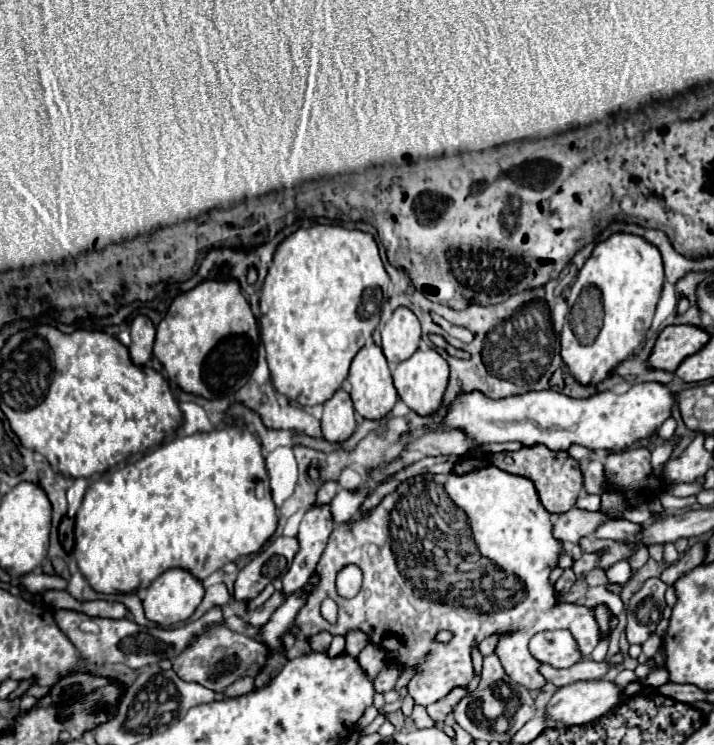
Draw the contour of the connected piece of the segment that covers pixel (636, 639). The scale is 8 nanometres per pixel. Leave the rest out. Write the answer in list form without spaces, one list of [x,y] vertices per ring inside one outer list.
[[[650,578],[644,582],[642,590],[632,596],[628,606],[628,626],[626,638],[630,644],[644,644],[656,630],[662,610],[664,610],[664,592],[668,584],[660,578]]]

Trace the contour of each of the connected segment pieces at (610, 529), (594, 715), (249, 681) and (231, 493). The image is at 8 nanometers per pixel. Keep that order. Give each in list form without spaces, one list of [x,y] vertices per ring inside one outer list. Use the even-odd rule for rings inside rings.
[[[610,520],[606,524],[602,524],[594,536],[596,538],[614,538],[614,540],[630,540],[636,542],[638,534],[644,530],[642,524],[634,524],[628,520]]]
[[[610,680],[574,682],[562,686],[548,704],[548,718],[564,726],[588,724],[624,702],[624,688]]]
[[[246,676],[234,682],[232,686],[229,686],[228,690],[226,690],[225,692],[225,696],[237,697],[248,694],[254,689],[255,689],[254,678],[250,676]]]
[[[224,424],[224,426],[218,426],[210,434],[200,432],[200,434],[192,434],[192,436],[178,436],[178,438],[158,446],[154,452],[148,452],[148,454],[136,458],[136,462],[132,462],[128,466],[120,466],[114,472],[102,474],[100,480],[92,482],[86,496],[84,496],[84,502],[82,502],[76,518],[74,518],[74,522],[76,522],[76,528],[74,528],[74,558],[76,558],[76,564],[78,564],[80,572],[90,582],[90,586],[100,594],[116,594],[116,592],[130,594],[140,584],[142,584],[142,588],[150,586],[160,574],[164,574],[166,570],[172,570],[172,568],[182,568],[182,570],[190,572],[196,580],[206,580],[210,574],[224,568],[228,562],[236,562],[240,556],[258,554],[262,550],[262,546],[274,534],[276,522],[278,522],[276,506],[272,502],[270,490],[265,489],[265,486],[258,486],[269,485],[268,474],[266,468],[264,468],[264,456],[262,456],[260,450],[262,450],[262,446],[256,440],[256,436],[252,436],[244,428]]]

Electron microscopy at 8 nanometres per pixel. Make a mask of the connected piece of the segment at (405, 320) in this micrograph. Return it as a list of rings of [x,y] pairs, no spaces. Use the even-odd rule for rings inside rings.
[[[400,306],[384,326],[382,350],[390,364],[400,364],[418,350],[420,322],[412,310]]]

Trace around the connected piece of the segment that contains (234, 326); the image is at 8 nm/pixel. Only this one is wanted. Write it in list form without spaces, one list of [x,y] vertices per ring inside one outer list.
[[[202,282],[190,292],[176,296],[170,304],[166,318],[156,328],[154,356],[162,362],[168,376],[174,378],[184,392],[202,396],[206,400],[214,400],[238,392],[250,380],[250,370],[254,370],[256,364],[258,342],[260,338],[256,318],[252,316],[250,304],[244,298],[238,282]]]

